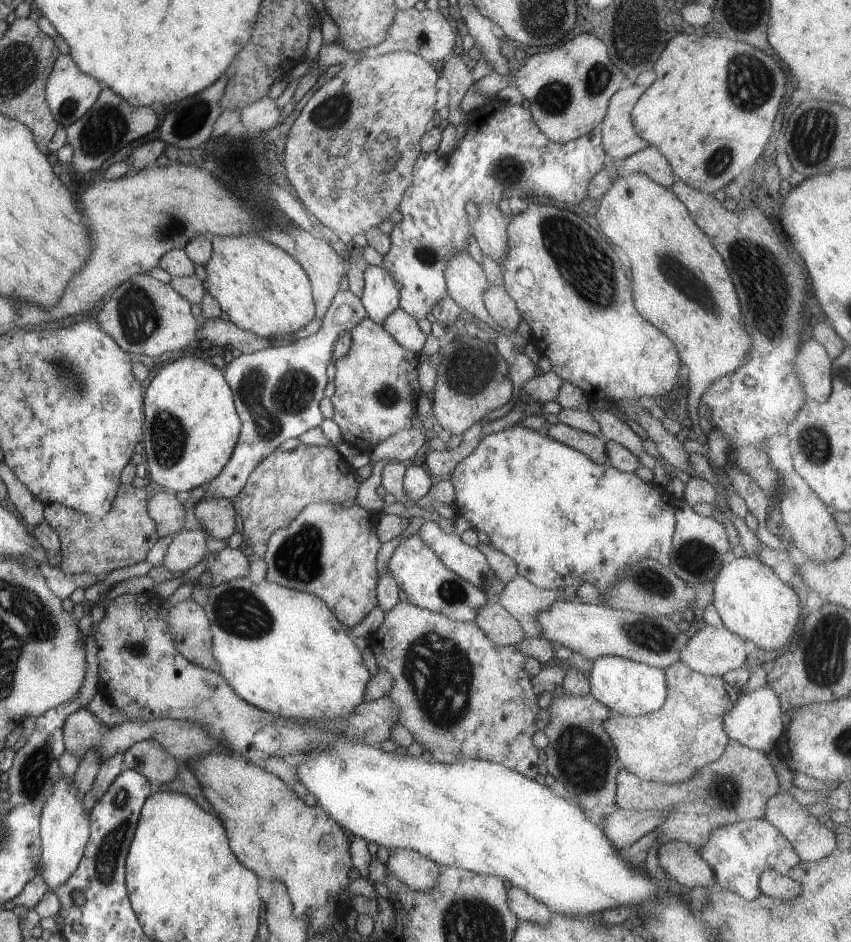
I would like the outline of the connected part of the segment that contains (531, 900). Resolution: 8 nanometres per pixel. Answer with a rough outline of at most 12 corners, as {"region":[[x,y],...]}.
{"region":[[516,887],[507,903],[520,920],[547,923],[554,914]]}

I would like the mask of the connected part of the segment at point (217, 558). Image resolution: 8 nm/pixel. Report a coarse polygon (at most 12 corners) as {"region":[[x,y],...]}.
{"region":[[226,547],[204,556],[216,582],[240,579],[249,562]]}

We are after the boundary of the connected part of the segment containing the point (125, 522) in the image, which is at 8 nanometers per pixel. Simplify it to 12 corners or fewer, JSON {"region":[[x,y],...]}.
{"region":[[120,486],[92,518],[48,503],[64,574],[143,562],[159,539],[148,494]]}

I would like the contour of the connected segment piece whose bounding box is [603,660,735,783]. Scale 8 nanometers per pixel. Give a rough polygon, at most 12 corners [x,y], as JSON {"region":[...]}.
{"region":[[680,660],[667,699],[603,725],[624,769],[679,783],[724,752],[735,695]]}

